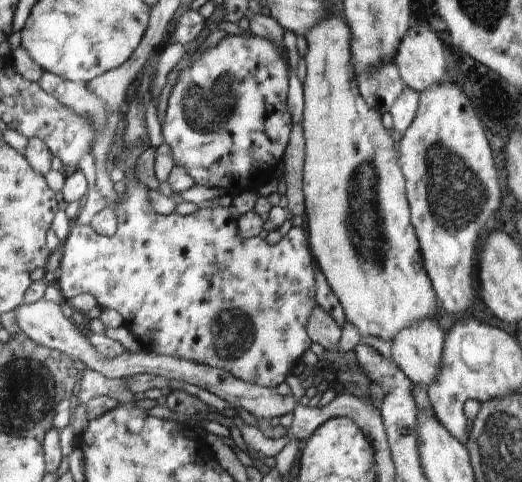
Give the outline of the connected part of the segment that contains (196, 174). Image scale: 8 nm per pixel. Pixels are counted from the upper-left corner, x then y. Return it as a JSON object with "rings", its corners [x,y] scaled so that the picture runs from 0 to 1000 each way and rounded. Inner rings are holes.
{"rings":[[[435,73],[410,100],[398,104],[368,137],[358,139],[345,158],[341,170],[331,178],[322,205],[322,220],[314,255],[308,257],[312,295],[326,303],[330,328],[335,342],[352,346],[364,369],[375,384],[393,386],[395,390],[429,392],[441,407],[458,405],[462,398],[489,398],[510,378],[523,369],[525,355],[533,340],[542,336],[542,324],[554,293],[556,272],[561,263],[556,247],[556,234],[548,228],[548,195],[552,189],[552,124],[542,122],[538,106],[515,81],[502,77],[479,79],[469,73]]]}

